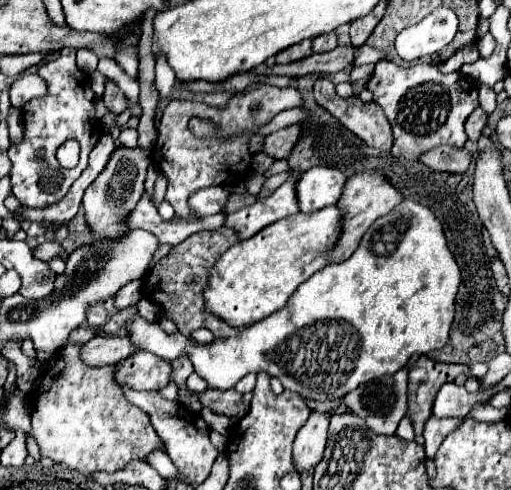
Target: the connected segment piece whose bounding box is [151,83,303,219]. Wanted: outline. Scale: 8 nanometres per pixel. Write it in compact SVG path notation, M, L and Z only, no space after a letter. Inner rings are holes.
M253 83L249 89L237 93L229 101L227 109L213 109L193 101L171 101L165 107L163 117L159 121L157 141L151 149L151 159L153 159L153 165L161 169L161 173L169 181L165 201L173 205L175 217L181 217L181 219L195 217L195 213L187 203L191 193L211 185L227 185L231 181L233 171L235 171L235 183L243 181L253 159L253 155L249 153L249 139L261 129L261 125L267 125L273 119L273 115L291 107L301 107L301 105L303 105L303 99L299 91L293 91L291 87L279 89L279 87L261 85L261 83ZM191 117L209 119L213 125L217 125L219 133L205 139L195 137L187 127Z

